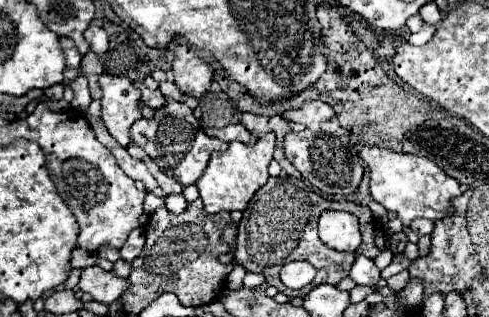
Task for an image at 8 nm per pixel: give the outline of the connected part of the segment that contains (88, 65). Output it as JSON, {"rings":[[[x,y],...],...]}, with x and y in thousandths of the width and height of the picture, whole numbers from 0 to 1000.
{"rings":[[[182,161],[178,174],[170,174],[162,224],[166,224],[166,237],[174,237],[178,256],[182,256],[186,306],[190,306],[190,312],[207,312],[207,274],[202,274],[198,249],[202,249],[202,237],[211,230],[211,211],[207,211],[207,199],[202,199],[202,180],[198,180],[190,161]]]}

